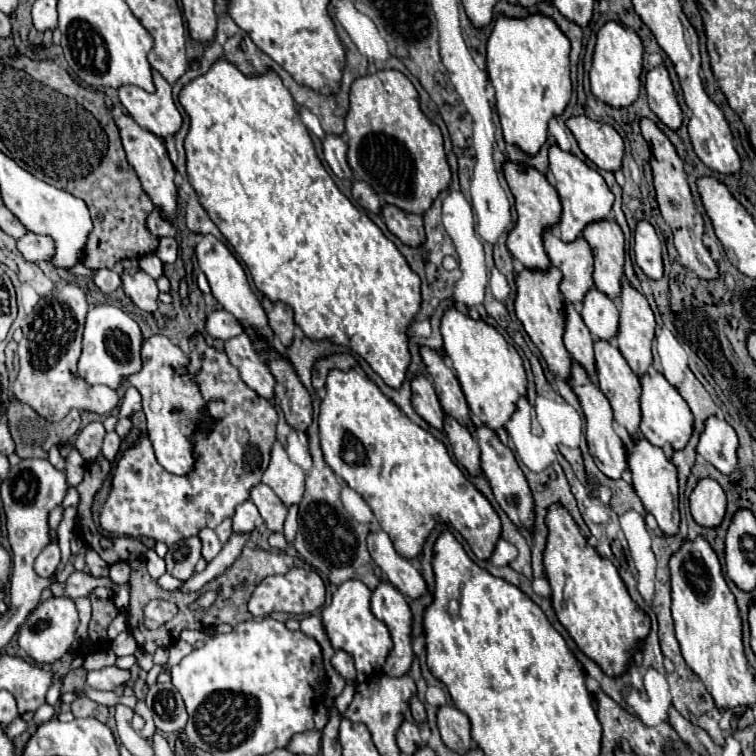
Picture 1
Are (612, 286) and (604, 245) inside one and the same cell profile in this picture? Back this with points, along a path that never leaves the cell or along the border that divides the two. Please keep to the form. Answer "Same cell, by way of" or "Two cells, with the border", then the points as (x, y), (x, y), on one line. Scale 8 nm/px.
Same cell, by way of (611, 266)

